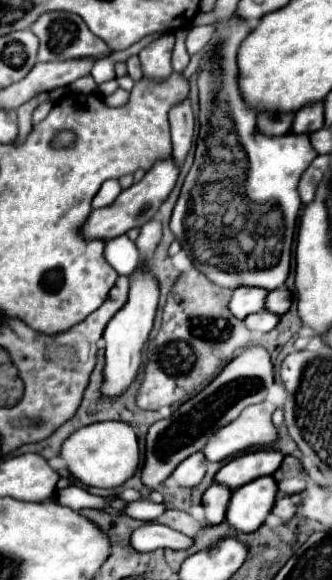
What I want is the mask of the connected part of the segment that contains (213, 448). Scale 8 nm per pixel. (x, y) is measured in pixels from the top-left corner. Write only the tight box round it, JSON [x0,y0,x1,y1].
[203,402,279,462]

